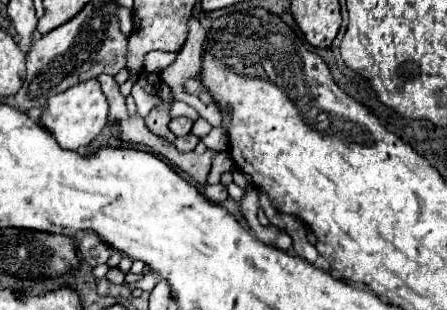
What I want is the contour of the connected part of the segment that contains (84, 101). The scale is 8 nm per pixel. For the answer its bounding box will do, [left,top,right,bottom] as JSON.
[41,78,109,150]

